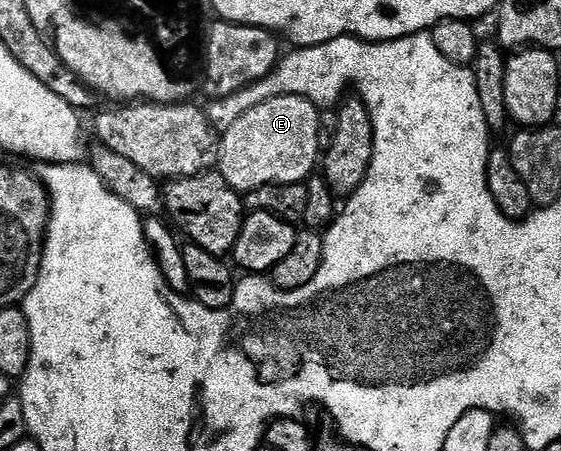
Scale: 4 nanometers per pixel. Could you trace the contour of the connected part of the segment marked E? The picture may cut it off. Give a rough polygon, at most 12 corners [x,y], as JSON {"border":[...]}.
{"border":[[279,94],[222,131],[217,172],[234,190],[306,183],[319,110]]}

